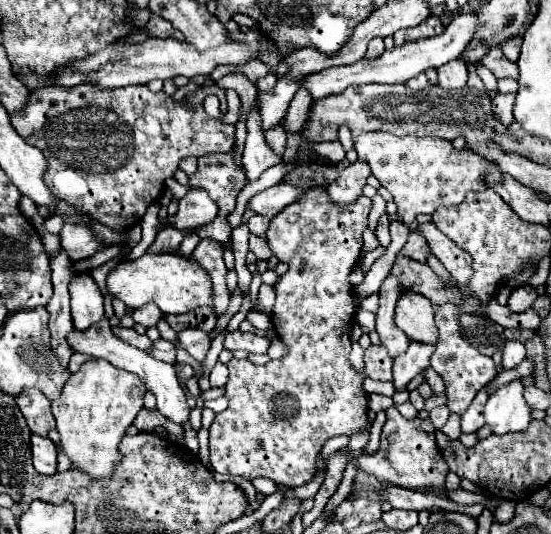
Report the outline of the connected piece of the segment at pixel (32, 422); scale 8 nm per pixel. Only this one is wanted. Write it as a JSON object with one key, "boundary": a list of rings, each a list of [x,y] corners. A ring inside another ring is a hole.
{"boundary":[[[24,390],[24,394],[16,396],[16,404],[24,414],[32,434],[48,436],[48,430],[56,426],[56,420],[50,412],[50,400],[40,394],[40,390]]]}

